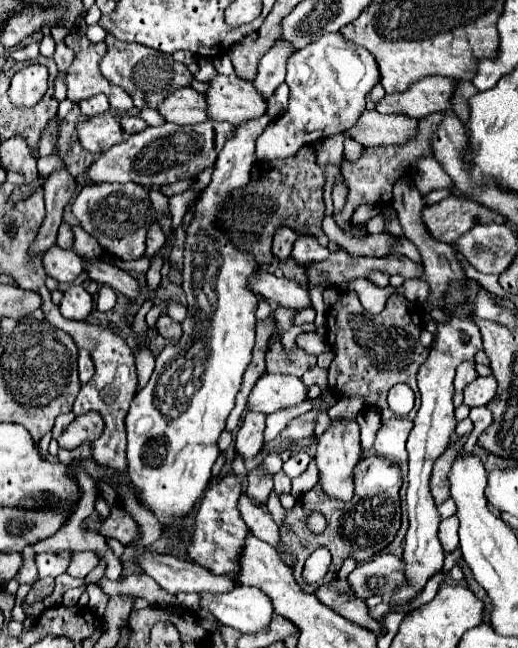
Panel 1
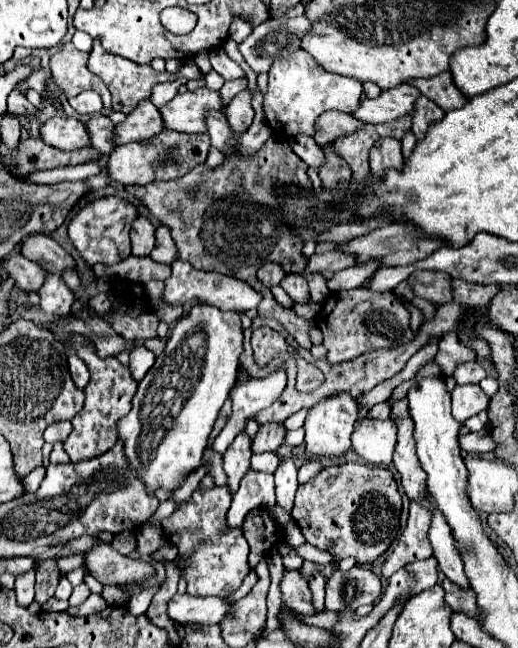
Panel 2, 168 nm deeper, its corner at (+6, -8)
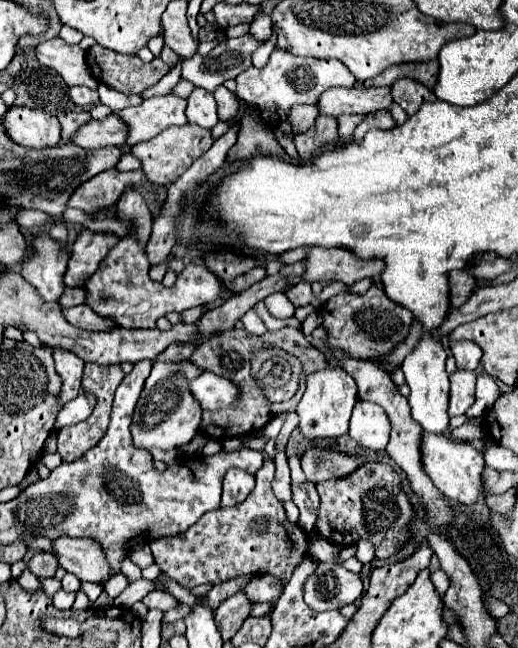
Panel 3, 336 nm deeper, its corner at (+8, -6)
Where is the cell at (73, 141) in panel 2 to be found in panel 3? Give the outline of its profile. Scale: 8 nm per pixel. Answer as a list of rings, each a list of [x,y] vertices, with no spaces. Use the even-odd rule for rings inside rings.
[[[9,107],[1,117],[5,135],[23,147],[43,149],[53,147],[61,141],[59,121],[45,111],[35,111],[31,107]]]

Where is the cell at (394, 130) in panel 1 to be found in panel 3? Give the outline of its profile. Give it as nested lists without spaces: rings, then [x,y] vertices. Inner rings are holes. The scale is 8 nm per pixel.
[[[299,105],[299,107],[291,107],[291,111],[285,115],[285,119],[291,125],[291,129],[297,133],[297,131],[307,131],[315,123],[317,115],[319,115],[317,107]]]

